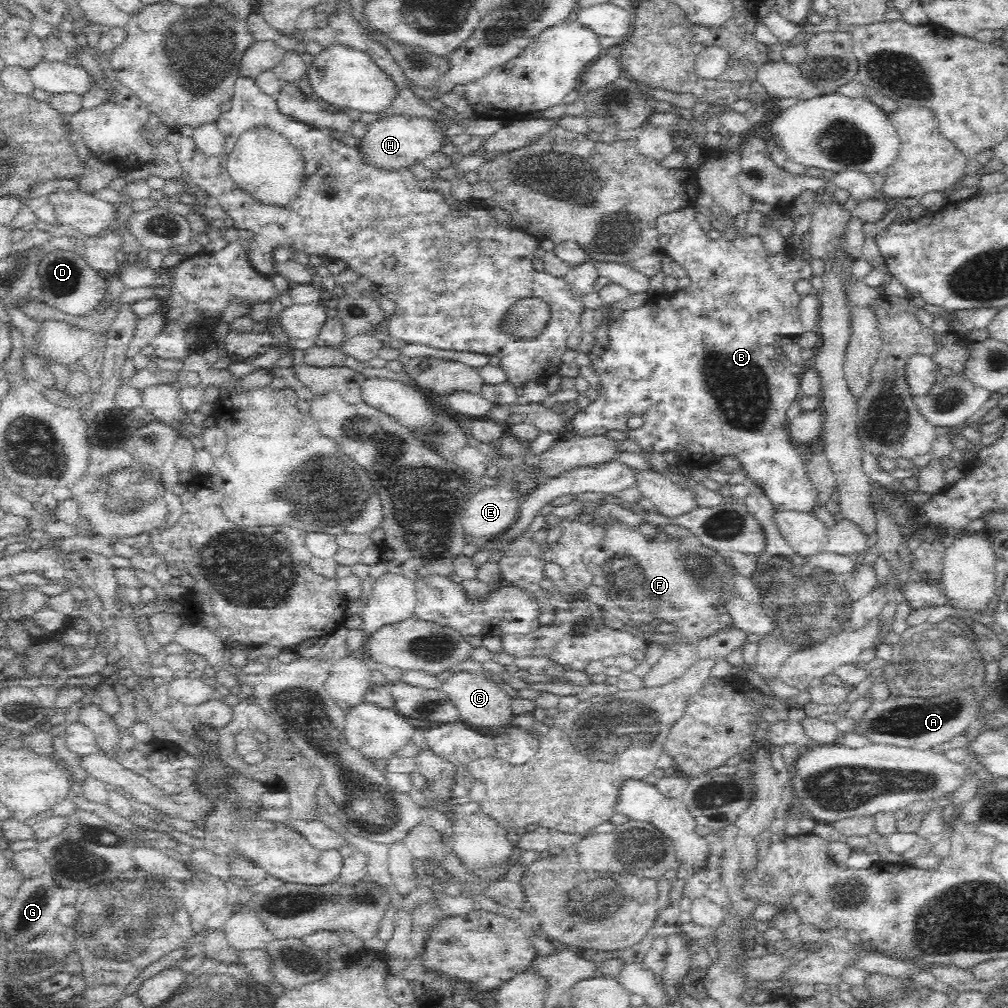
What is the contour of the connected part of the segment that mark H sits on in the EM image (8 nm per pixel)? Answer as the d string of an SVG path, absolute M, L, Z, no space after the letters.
M406 114L379 118L371 125L367 125L367 134L361 140L360 148L366 157L378 167L388 169L402 169L417 163L422 163L427 156L441 150L447 144L447 135L442 123L433 118L426 118L421 114Z

